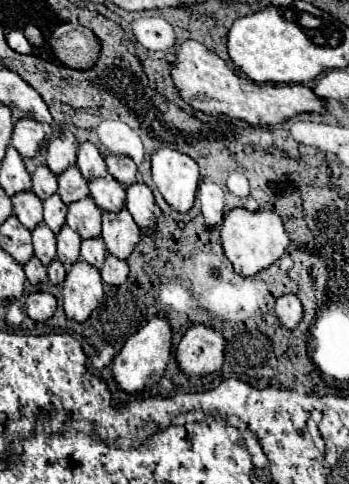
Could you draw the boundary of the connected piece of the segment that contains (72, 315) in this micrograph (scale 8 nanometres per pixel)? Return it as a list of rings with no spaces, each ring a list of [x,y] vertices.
[[[76,261],[62,285],[64,313],[68,319],[84,323],[104,297],[104,285],[98,269],[90,269],[86,261]]]

